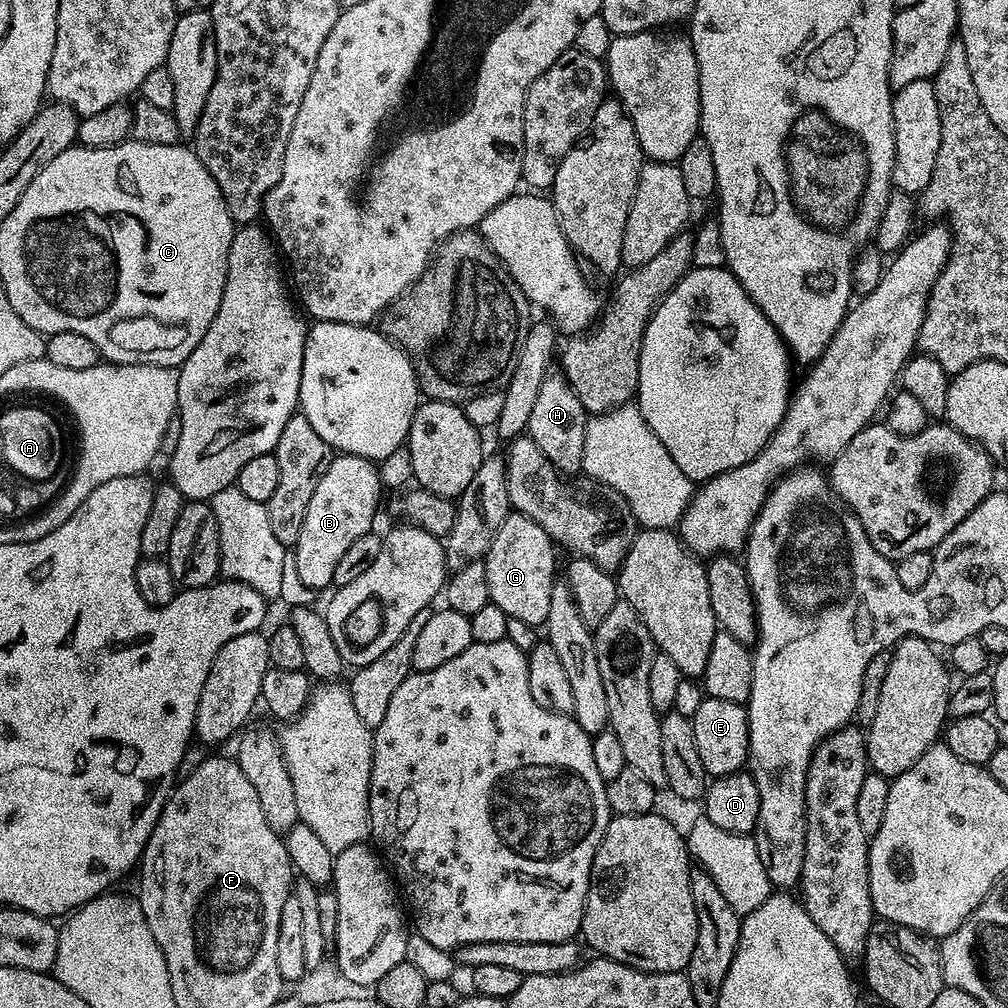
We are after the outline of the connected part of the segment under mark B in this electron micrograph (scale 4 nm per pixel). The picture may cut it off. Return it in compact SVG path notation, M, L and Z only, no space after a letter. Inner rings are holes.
M333 455L330 470L322 474L322 482L314 489L306 518L302 522L302 534L294 546L296 552L296 576L308 588L332 588L334 569L342 553L362 534L373 531L376 507L380 504L380 469L375 463L361 456Z

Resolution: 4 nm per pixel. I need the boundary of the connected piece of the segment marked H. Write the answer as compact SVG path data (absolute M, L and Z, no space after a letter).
M549 374L538 391L526 434L538 446L538 450L546 454L557 472L576 474L581 471L584 463L586 424L589 419L589 413L584 411L578 394L574 394L574 390L568 385L568 379L563 374Z

